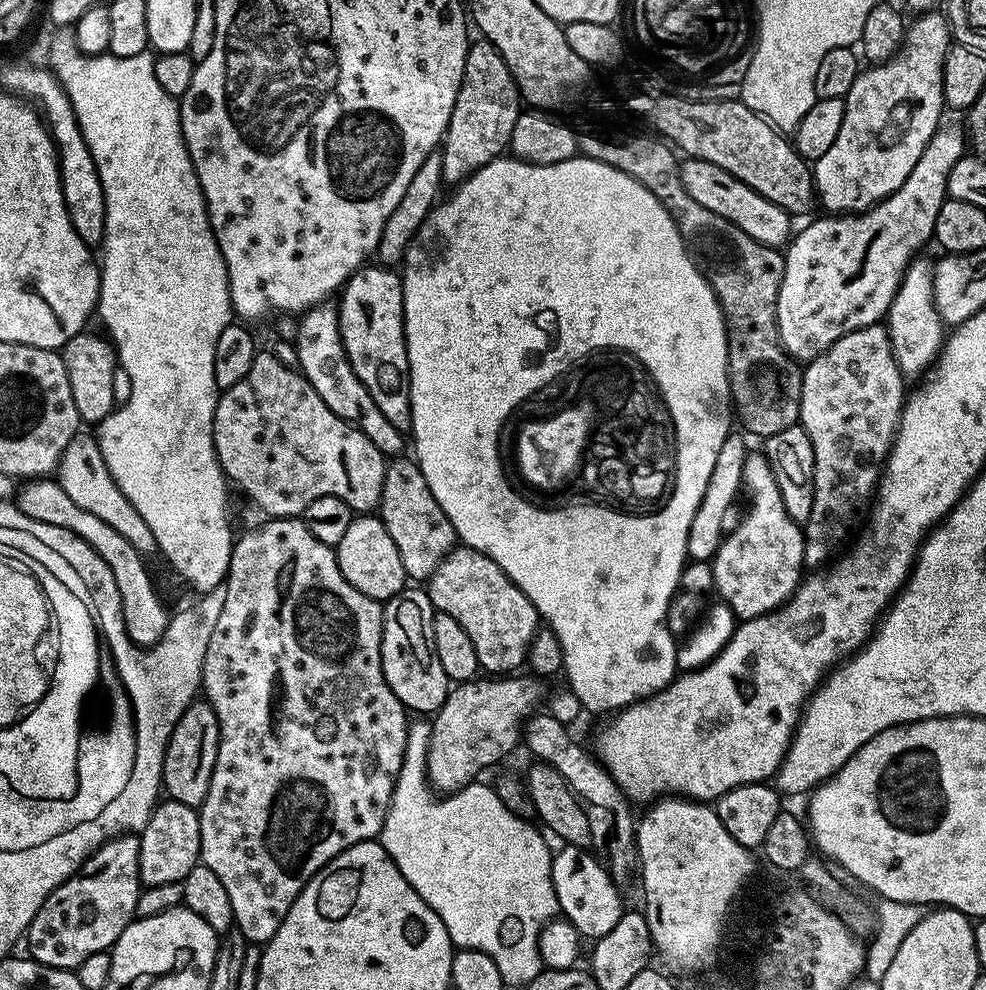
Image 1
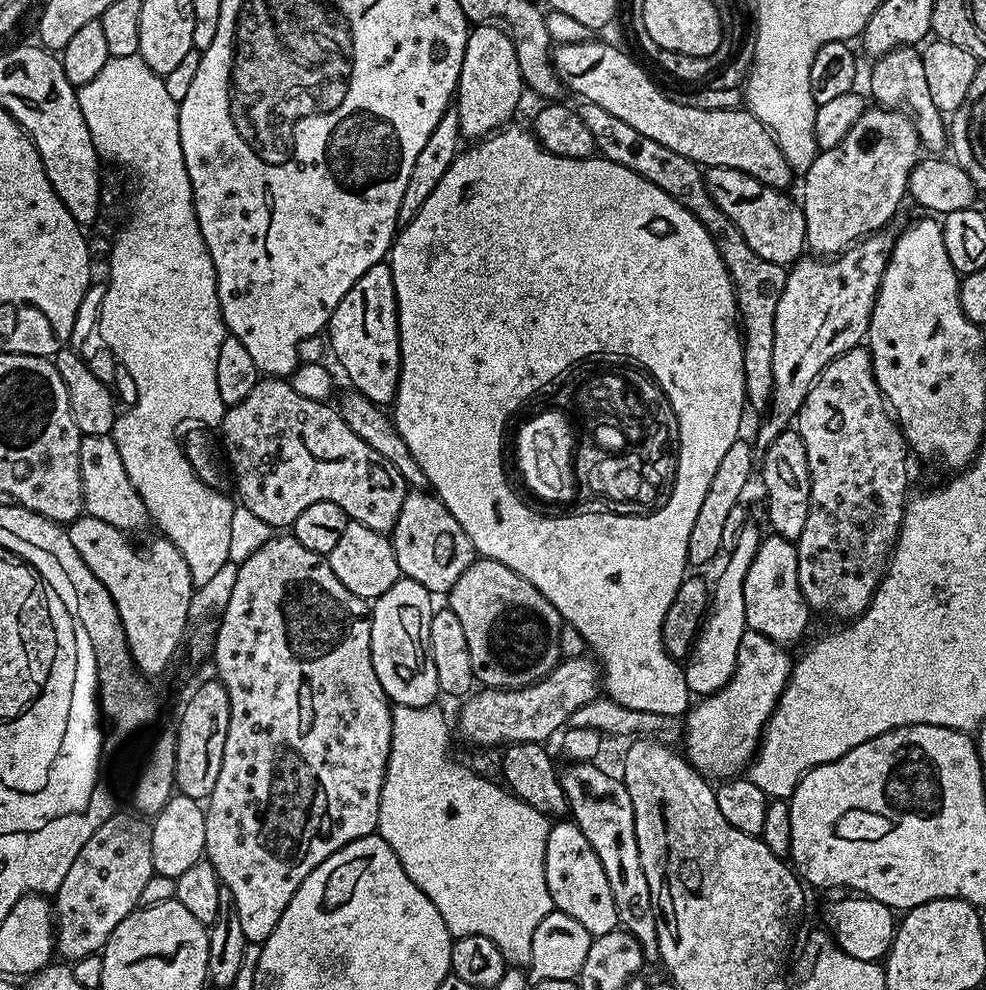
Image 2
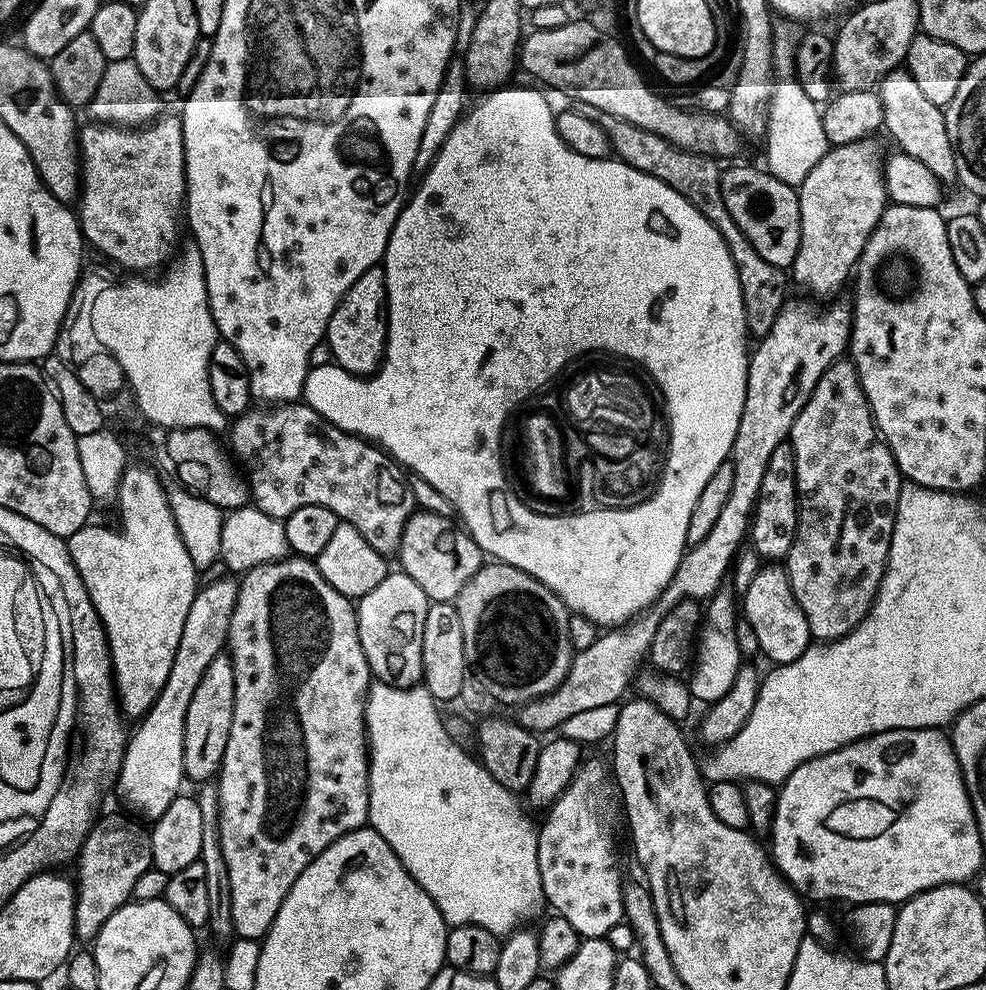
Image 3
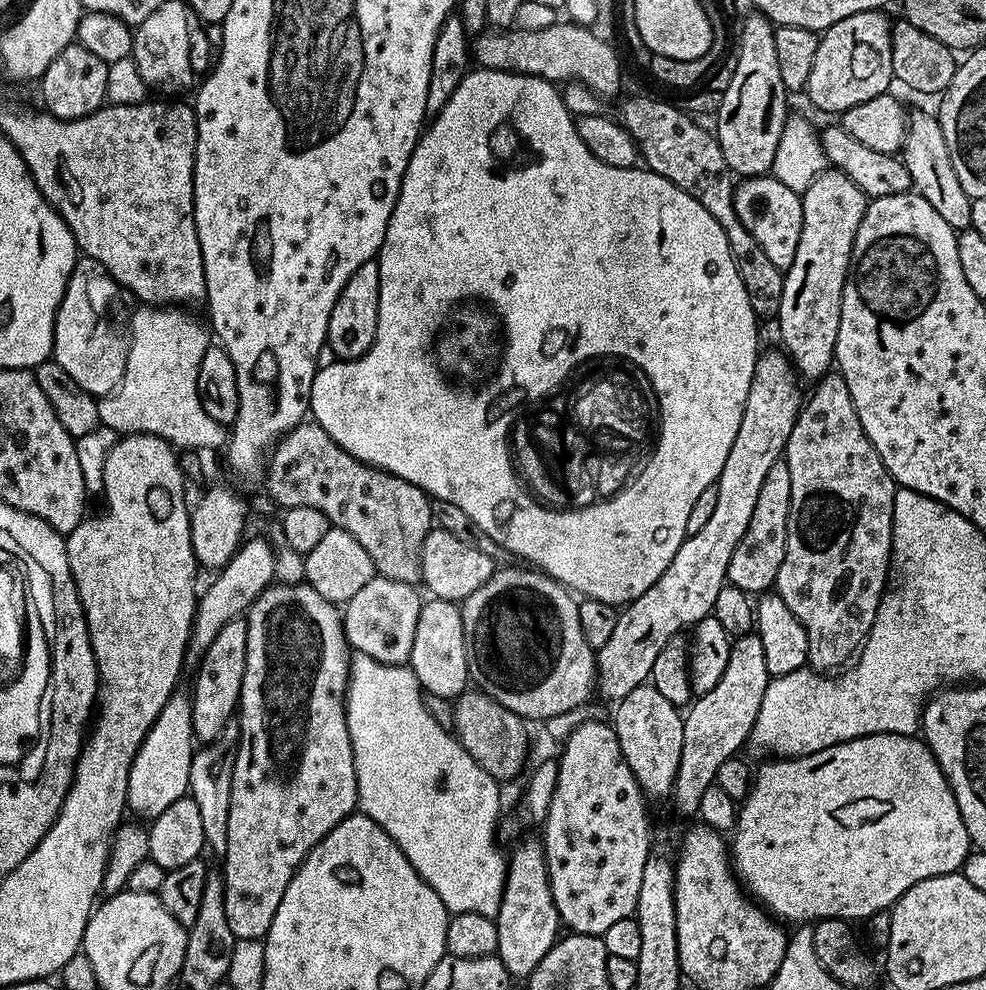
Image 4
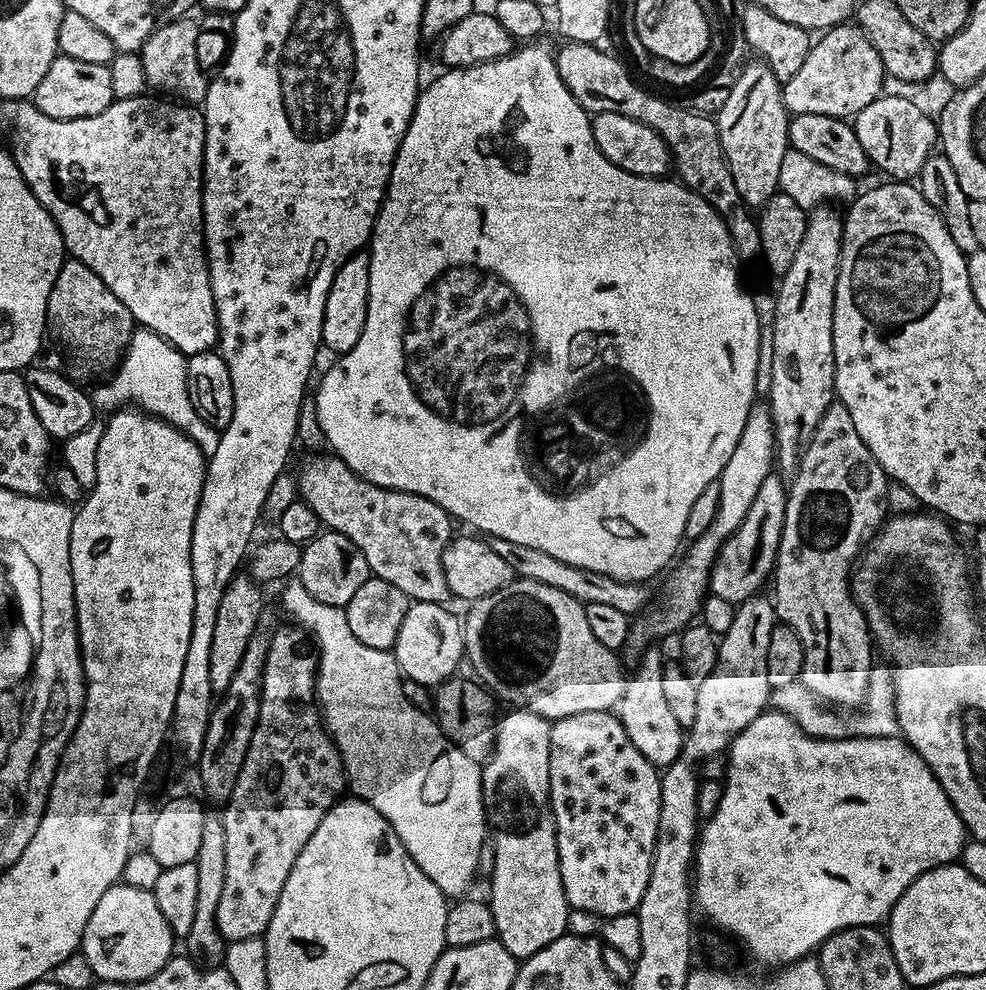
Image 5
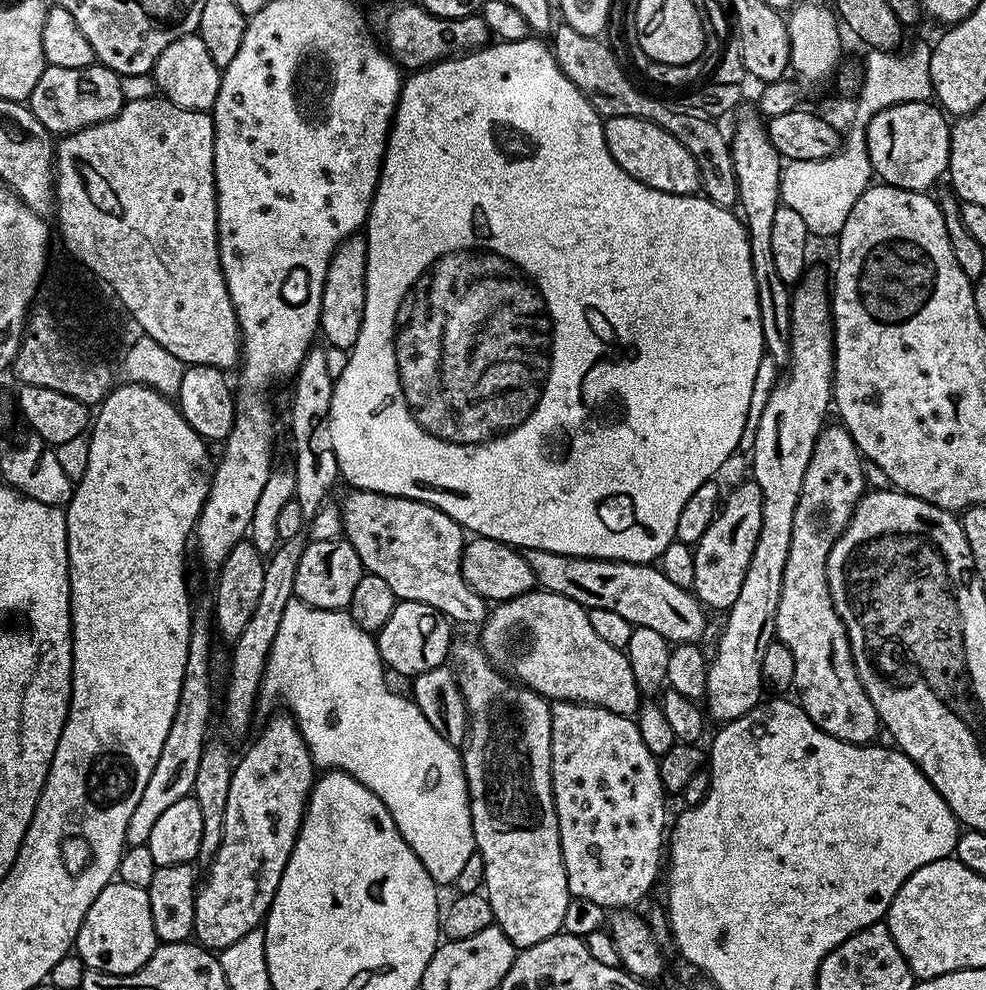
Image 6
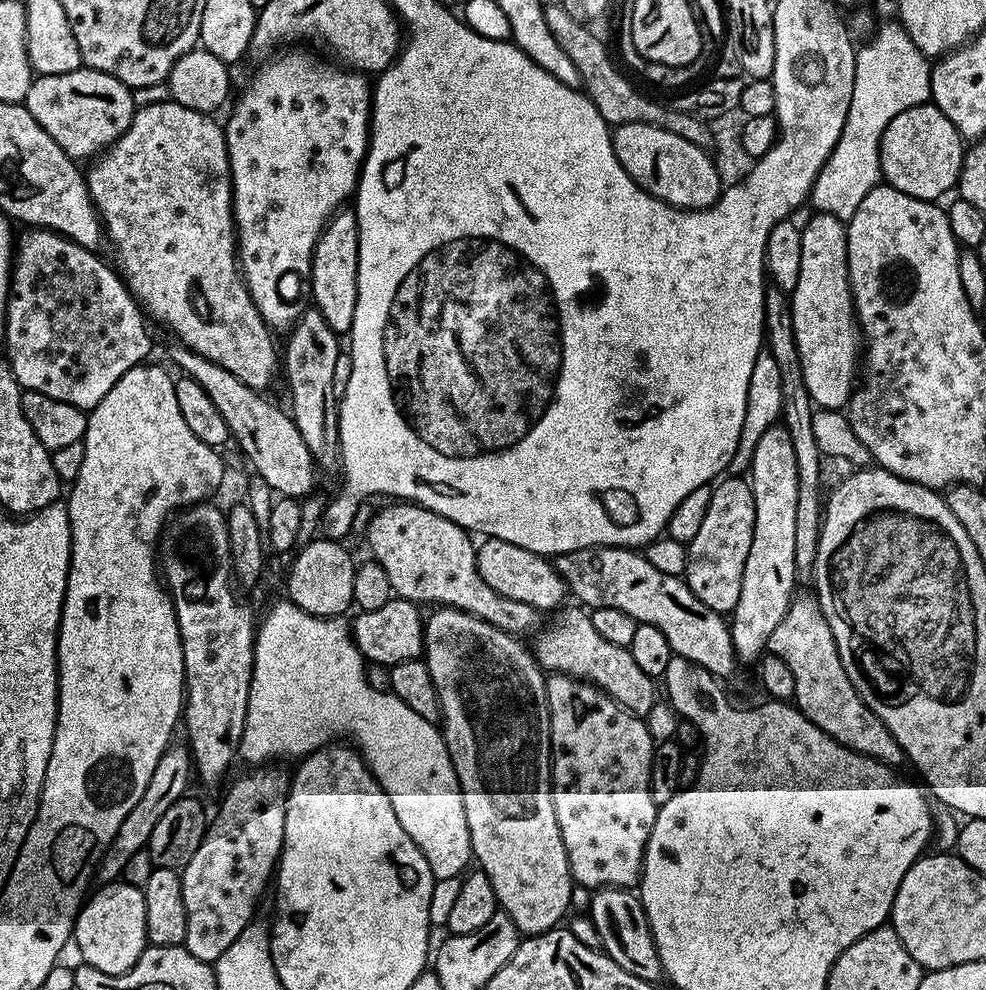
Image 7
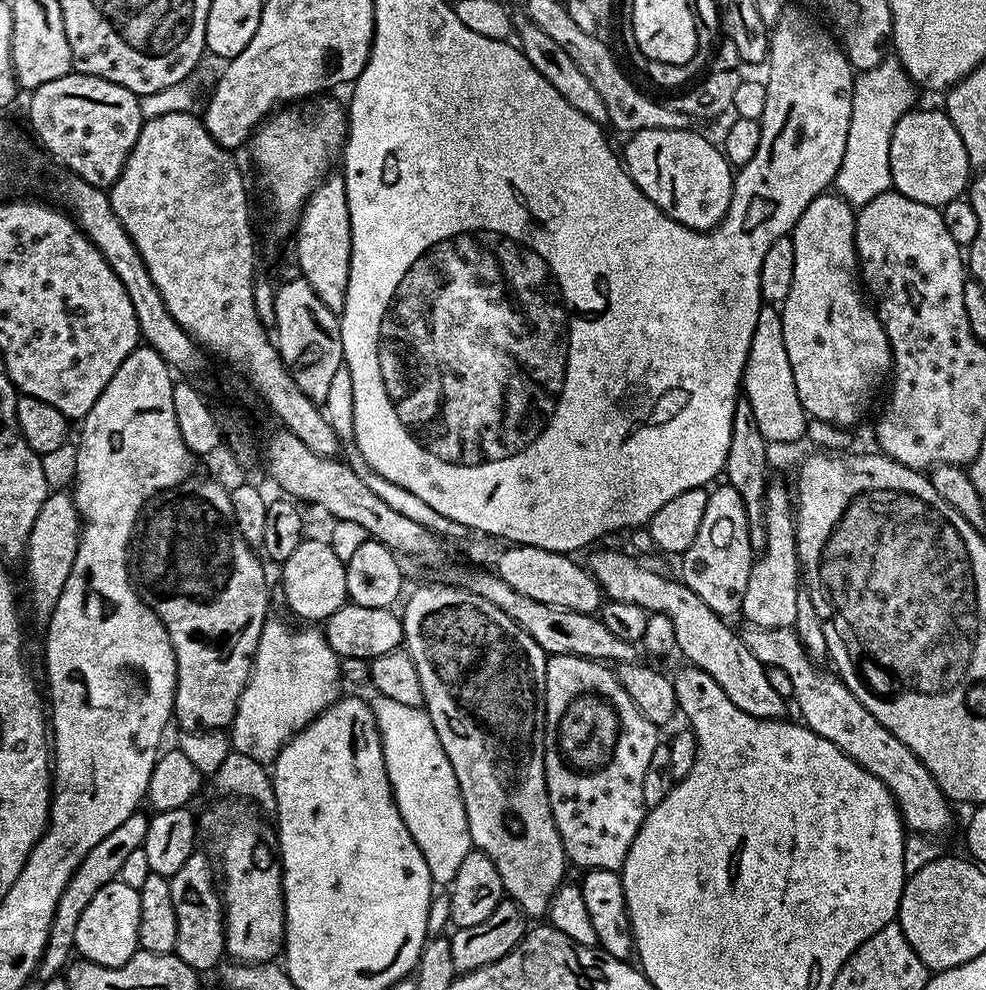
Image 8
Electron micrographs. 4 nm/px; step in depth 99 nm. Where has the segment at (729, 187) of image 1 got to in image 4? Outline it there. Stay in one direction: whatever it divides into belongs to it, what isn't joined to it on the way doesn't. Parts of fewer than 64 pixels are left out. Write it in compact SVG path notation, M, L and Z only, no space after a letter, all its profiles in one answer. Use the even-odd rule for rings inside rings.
M774 175L750 176L735 185L734 210L754 242L766 250L770 262L774 262L774 266L781 270L789 268L794 262L798 238L802 234L801 193L790 190L790 186L782 186L782 182L778 182Z

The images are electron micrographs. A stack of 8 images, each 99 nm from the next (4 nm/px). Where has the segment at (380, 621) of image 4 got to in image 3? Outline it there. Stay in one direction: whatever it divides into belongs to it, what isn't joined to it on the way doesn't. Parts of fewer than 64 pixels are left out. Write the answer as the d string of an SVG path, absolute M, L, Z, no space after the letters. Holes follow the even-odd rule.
M402 570L389 571L386 578L382 578L382 582L378 582L378 586L374 586L374 590L370 590L370 594L359 597L356 604L356 621L358 622L358 638L362 642L362 650L366 654L366 662L368 669L371 670L373 677L381 684L389 684L395 688L415 688L424 679L424 671L422 670L422 630L426 626L426 614L428 613L428 605L430 601L426 593L422 590L422 586L418 586L418 582L414 582L414 578L410 578Z

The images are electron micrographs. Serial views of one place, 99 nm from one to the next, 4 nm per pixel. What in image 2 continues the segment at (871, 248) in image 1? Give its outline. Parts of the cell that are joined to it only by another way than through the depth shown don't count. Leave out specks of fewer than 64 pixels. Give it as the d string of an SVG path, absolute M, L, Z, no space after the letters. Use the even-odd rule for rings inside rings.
M852 246L847 250L839 253L829 264L823 264L823 259L812 258L816 260L808 260L809 258L801 258L791 265L788 277L784 283L782 294L778 298L778 306L772 313L772 338L770 347L772 347L772 400L776 403L776 408L780 412L789 412L795 414L800 411L800 407L804 404L806 394L812 389L812 383L815 382L821 370L829 364L834 358L838 358L846 350L857 347L867 337L868 323L872 317L872 307L876 304L876 292L880 288L880 276L884 273L885 261L881 260L864 260L864 252L860 246Z

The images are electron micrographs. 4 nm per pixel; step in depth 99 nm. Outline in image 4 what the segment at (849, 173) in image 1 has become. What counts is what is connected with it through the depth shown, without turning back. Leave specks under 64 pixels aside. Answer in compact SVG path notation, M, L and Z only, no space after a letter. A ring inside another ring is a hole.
M835 170L821 172L818 178L814 178L812 185L802 193L802 234L798 238L798 251L794 253L794 262L784 272L782 306L778 322L780 340L784 343L783 351L790 357L792 367L805 381L808 379L809 382L815 382L820 377L829 375L833 367L842 314L842 290L848 277L854 238L858 234L858 226L869 203L869 197L864 195L864 191L845 172Z

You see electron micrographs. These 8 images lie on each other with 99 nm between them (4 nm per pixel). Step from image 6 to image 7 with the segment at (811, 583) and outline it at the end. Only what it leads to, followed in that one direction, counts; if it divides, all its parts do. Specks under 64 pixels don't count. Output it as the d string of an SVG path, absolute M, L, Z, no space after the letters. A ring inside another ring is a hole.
M797 595L793 599L782 622L778 622L774 634L770 634L767 651L786 662L790 668L794 676L795 707L799 708L806 718L810 718L814 726L830 734L830 738L834 738L842 746L874 758L881 764L897 766L896 764L905 763L904 751L902 746L898 746L894 734L886 730L883 722L871 712L866 702L862 702L862 698L854 690L842 666L834 634L815 595Z

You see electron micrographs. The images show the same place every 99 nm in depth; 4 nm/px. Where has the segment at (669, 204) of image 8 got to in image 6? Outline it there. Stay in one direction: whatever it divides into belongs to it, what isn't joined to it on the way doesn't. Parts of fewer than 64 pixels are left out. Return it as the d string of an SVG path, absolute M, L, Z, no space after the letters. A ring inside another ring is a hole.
M610 116L604 120L604 137L614 162L638 182L666 194L691 196L700 192L698 162L694 162L694 154L690 154L674 134L662 130L662 126L633 116Z

